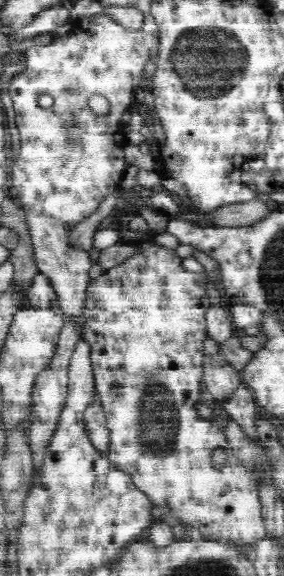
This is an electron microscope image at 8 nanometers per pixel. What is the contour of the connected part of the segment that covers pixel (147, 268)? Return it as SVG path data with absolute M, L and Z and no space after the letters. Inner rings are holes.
M152 230L144 231L144 239L140 241L130 241L132 253L120 263L98 276L95 280L91 280L87 287L86 297L86 316L88 316L89 327L85 330L84 341L89 343L91 352L91 370L94 375L94 385L100 392L102 405L104 406L106 425L108 430L108 447L107 456L112 462L118 465L119 469L126 471L132 476L133 483L140 490L144 490L158 506L167 505L169 508L168 515L175 520L181 521L186 527L193 531L195 535L202 538L216 538L216 540L233 541L242 545L246 543L258 543L266 535L264 522L261 518L261 501L259 499L258 489L253 484L250 472L244 470L239 464L239 459L233 454L226 434L220 431L213 420L200 417L198 405L202 403L200 393L202 393L203 377L204 377L204 359L206 359L206 351L204 351L204 343L208 341L206 313L212 309L210 297L206 295L206 276L186 269L184 266L185 259L182 258L177 249L174 247L166 247L166 245L158 245L154 242L158 232ZM216 447L226 449L228 460L221 469L216 469L212 465L211 454Z

